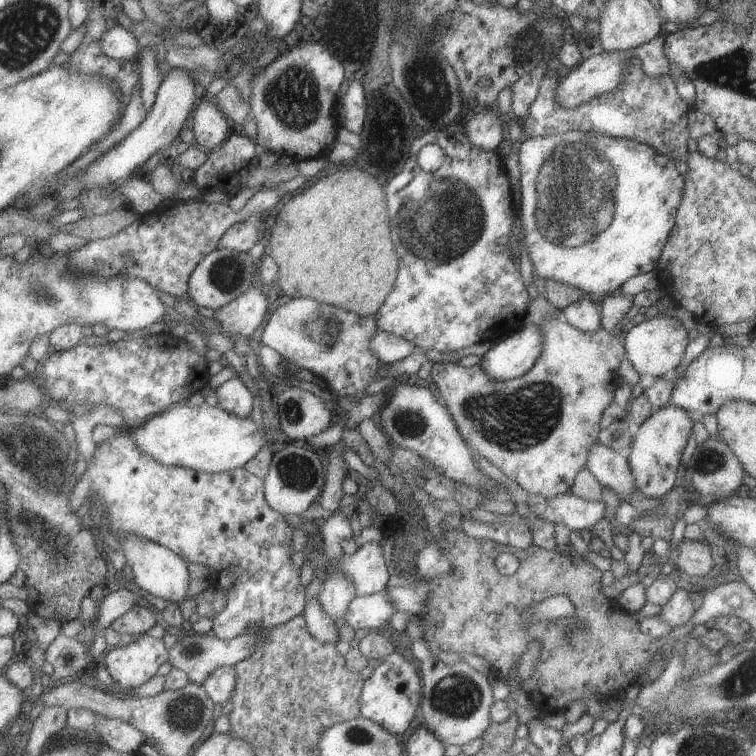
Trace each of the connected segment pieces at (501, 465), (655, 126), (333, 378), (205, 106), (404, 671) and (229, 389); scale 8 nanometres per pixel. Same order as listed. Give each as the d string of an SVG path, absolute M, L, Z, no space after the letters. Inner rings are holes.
M550 315L545 320L542 328L547 338L547 347L539 363L528 374L504 383L492 378L482 363L464 367L458 362L436 362L432 378L476 454L491 462L528 493L556 497L568 494L576 474L587 468L592 448L599 443L602 413L612 404L618 390L618 368L627 350L624 350L624 342L619 335L614 336L603 328L598 332L582 332L564 316Z
M636 58L634 60L634 69L627 74L626 81L622 82L618 88L614 88L612 92L604 92L603 95L597 96L587 103L580 104L578 108L572 108L572 110L560 106L558 88L562 84L563 78L560 77L557 71L550 71L550 74L544 78L538 100L532 105L530 116L522 124L523 139L536 138L538 136L556 136L580 130L582 132L606 134L606 136L614 138L638 140L638 142L654 147L656 152L660 152L664 156L672 157L674 160L679 159L680 162L688 162L688 154L690 154L687 147L687 141L690 138L689 104L678 94L675 80L670 74L650 77L642 70L643 65Z
M297 298L282 305L269 320L263 342L302 369L316 372L339 397L366 398L370 384L380 379L386 366L370 348L380 332L377 315L360 316L342 307Z
M204 96L193 125L199 145L207 151L221 148L232 135L233 124L214 98Z
M395 652L375 670L367 680L363 692L363 715L402 735L408 732L423 708L425 680L418 670L419 663L400 652Z
M236 377L225 382L216 390L220 400L220 406L228 409L228 412L244 418L252 418L252 412L256 408L254 394L246 386L246 382L241 377Z

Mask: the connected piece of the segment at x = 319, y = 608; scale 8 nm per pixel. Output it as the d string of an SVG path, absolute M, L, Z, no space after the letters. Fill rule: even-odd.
M320 597L310 600L305 615L312 634L318 640L323 640L326 644L328 642L334 642L334 644L338 644L339 641L342 642L341 623L332 614L324 610Z

